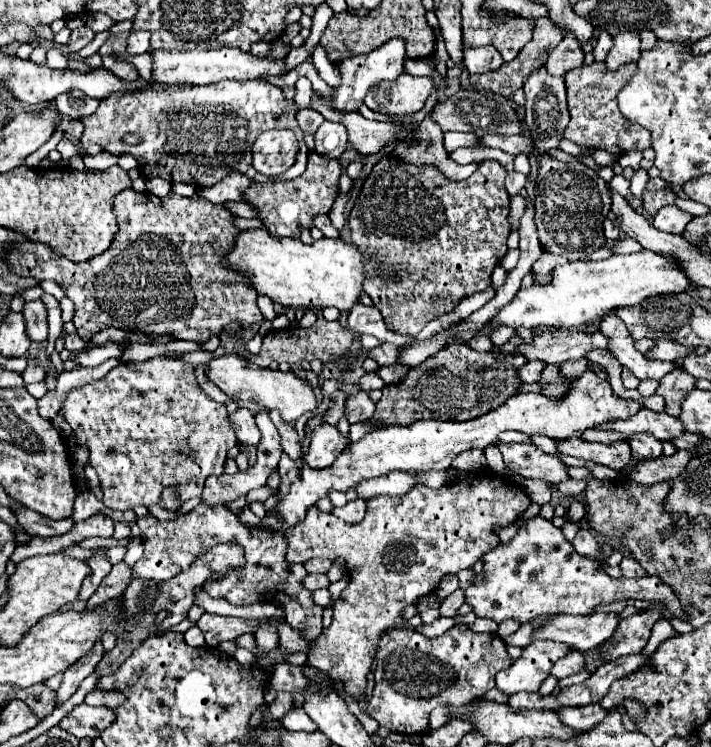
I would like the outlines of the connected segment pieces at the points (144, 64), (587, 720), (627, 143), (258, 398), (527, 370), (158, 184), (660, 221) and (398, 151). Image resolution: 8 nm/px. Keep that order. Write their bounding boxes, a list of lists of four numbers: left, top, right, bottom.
[[116,51,152,81],[556,703,606,731],[564,63,652,155],[208,355,320,425],[518,361,546,383],[146,179,170,197],[652,205,692,233],[392,117,476,179]]

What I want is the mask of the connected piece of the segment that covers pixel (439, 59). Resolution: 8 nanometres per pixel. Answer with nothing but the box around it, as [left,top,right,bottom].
[434,37,450,77]

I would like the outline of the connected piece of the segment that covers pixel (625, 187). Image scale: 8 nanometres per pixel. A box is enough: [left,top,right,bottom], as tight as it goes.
[609,174,631,197]

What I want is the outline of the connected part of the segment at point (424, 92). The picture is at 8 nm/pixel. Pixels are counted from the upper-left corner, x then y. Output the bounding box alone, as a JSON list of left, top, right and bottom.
[364,73,434,115]

